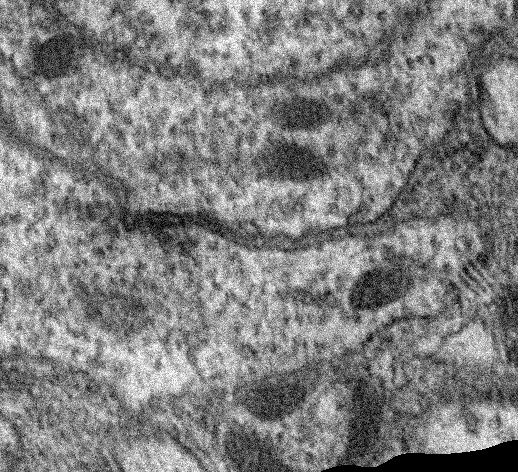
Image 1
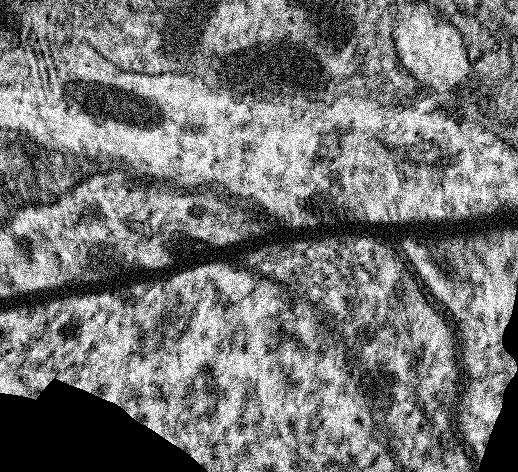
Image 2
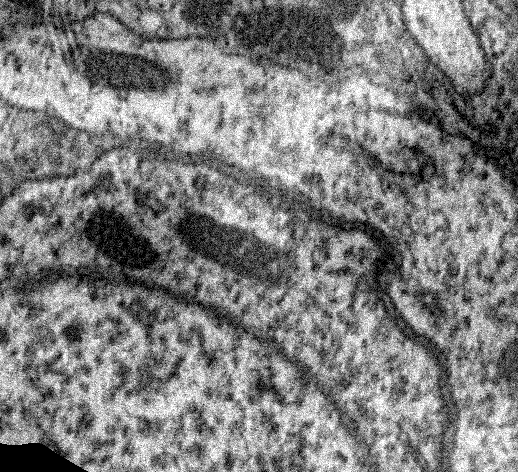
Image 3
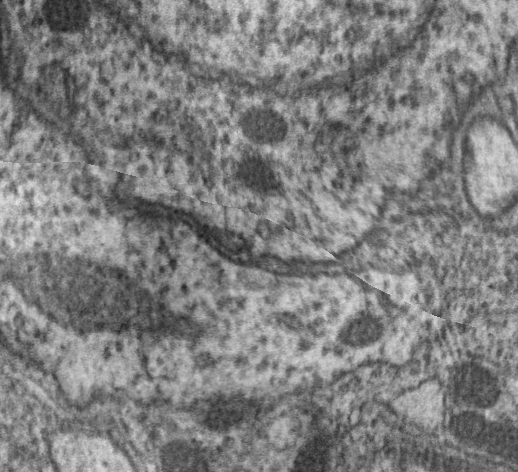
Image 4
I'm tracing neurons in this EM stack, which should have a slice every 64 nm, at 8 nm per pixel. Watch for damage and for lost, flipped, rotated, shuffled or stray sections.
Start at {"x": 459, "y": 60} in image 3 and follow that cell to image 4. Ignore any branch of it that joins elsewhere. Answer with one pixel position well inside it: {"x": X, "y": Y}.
{"x": 90, "y": 463}

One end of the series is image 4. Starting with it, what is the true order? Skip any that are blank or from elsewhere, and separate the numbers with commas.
4, 1, 2, 3

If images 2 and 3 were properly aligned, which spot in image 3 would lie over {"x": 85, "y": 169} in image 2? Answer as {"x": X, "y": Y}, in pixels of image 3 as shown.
{"x": 106, "y": 143}

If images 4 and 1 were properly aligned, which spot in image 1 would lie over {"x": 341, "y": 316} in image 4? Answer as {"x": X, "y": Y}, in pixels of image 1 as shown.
{"x": 347, "y": 281}

